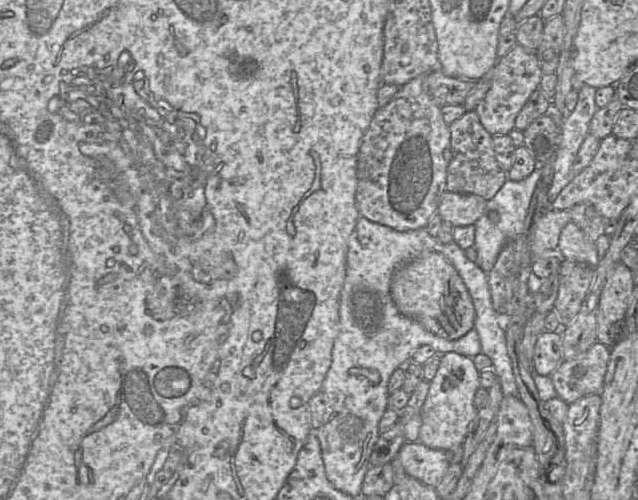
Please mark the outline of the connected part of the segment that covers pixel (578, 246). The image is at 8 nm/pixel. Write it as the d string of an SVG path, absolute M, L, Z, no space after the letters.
M570 221L561 231L557 254L562 260L571 260L595 268L600 257L596 243L589 240L584 230Z

